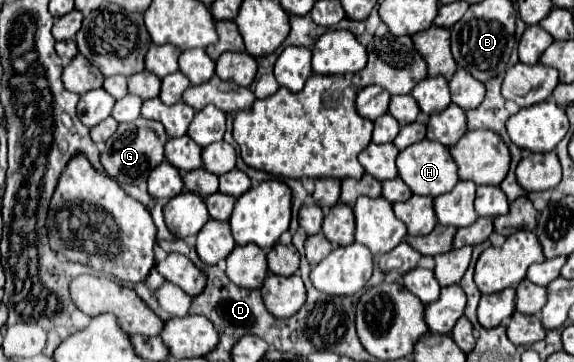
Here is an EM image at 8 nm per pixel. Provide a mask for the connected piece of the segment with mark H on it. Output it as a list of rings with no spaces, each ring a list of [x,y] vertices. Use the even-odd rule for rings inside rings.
[[[424,139],[400,151],[396,165],[398,175],[414,195],[438,197],[460,181],[448,147],[436,141]]]

